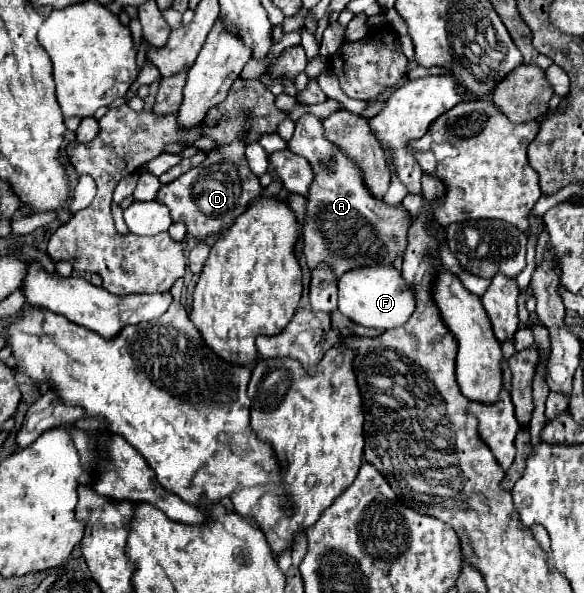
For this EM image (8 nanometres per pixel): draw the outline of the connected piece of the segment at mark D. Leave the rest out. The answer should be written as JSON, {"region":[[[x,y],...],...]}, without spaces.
{"region":[[[246,137],[238,139],[240,141],[232,141],[230,145],[216,147],[206,155],[206,159],[198,167],[192,167],[188,173],[180,175],[170,185],[162,185],[158,191],[156,199],[170,209],[172,221],[184,221],[188,233],[198,239],[206,239],[208,235],[220,233],[246,211],[252,199],[262,193],[258,177],[250,171],[244,155]]]}

